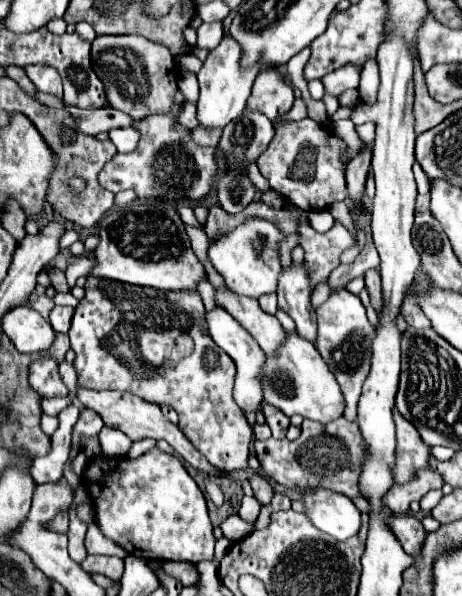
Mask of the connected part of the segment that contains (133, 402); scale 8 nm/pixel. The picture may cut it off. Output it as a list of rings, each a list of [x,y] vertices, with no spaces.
[[[78,386],[76,396],[78,396],[78,400],[80,400],[86,408],[98,412],[98,414],[102,416],[102,420],[104,420],[106,426],[124,432],[130,440],[140,440],[140,438],[160,440],[160,438],[162,438],[162,440],[166,440],[188,464],[192,464],[194,468],[202,470],[202,472],[206,472],[206,474],[220,474],[220,470],[212,468],[210,462],[192,446],[192,442],[180,432],[180,428],[178,428],[176,424],[172,424],[170,420],[164,418],[164,414],[160,412],[160,406],[158,406],[158,404],[144,402],[142,398],[138,398],[138,396],[134,396],[134,394],[128,394],[128,392],[110,392],[110,390],[102,392],[102,390],[88,390],[88,388],[82,388],[82,386]]]

